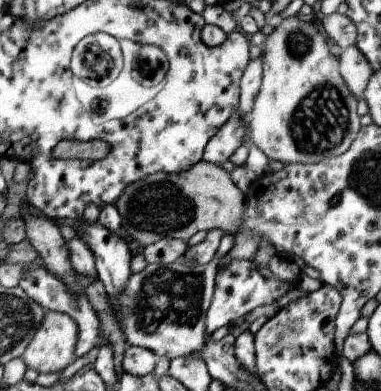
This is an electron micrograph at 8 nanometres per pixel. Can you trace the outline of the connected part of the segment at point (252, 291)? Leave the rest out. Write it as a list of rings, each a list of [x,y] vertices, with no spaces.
[[[231,260],[225,266],[219,261],[219,266],[222,269],[216,271],[214,292],[204,319],[204,326],[208,336],[212,331],[223,327],[223,325],[229,326],[233,321],[243,319],[243,315],[254,307],[275,302],[278,297],[292,288],[289,286],[289,282],[280,282],[275,277],[269,280],[264,279],[251,260]]]

